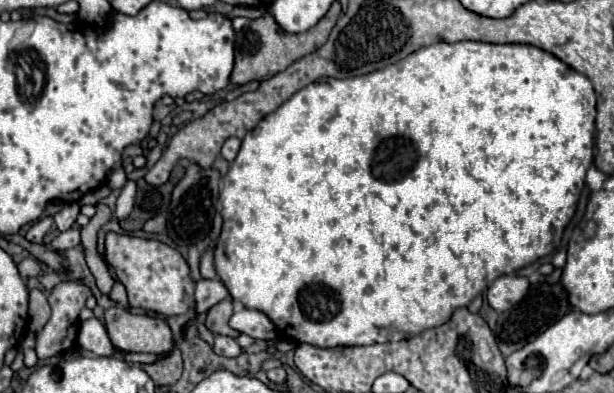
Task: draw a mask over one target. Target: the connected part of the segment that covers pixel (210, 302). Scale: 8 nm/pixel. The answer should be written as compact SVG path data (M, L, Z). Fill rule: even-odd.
M200 280L196 284L196 316L208 312L212 306L228 298L228 290L220 280Z

